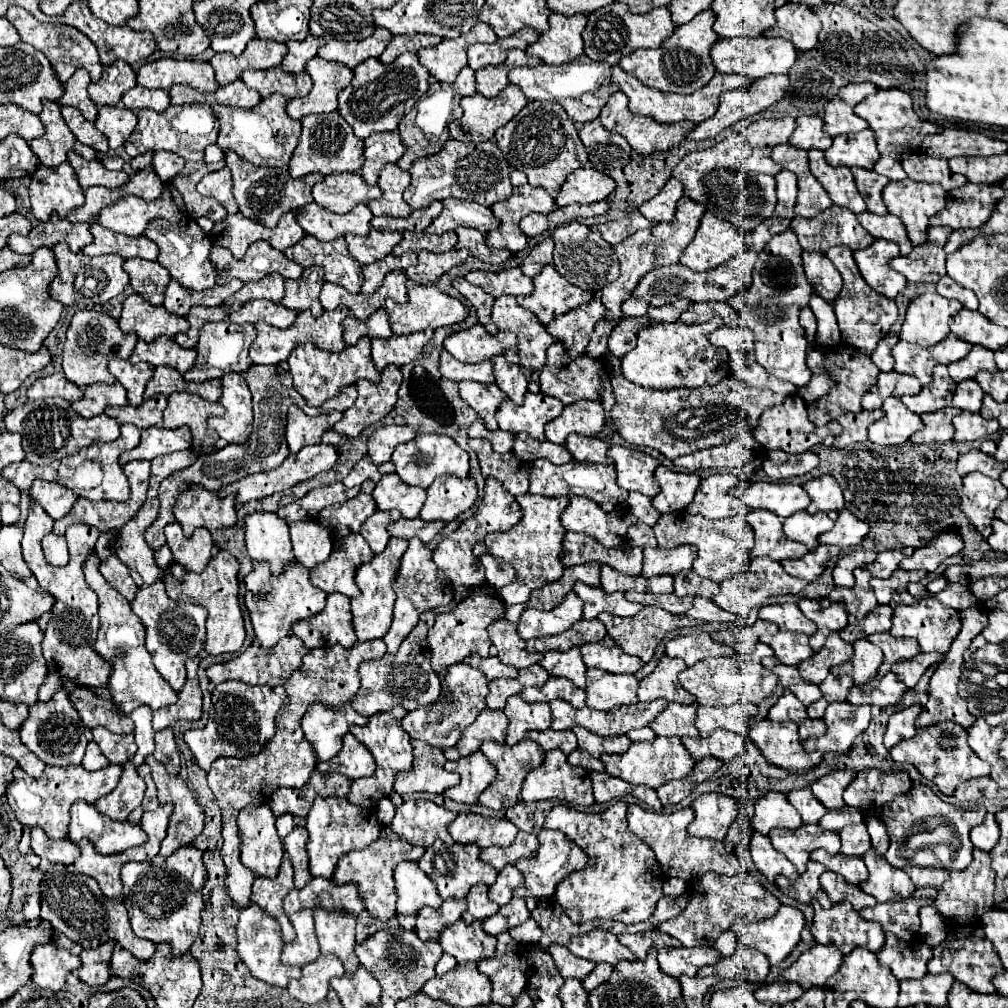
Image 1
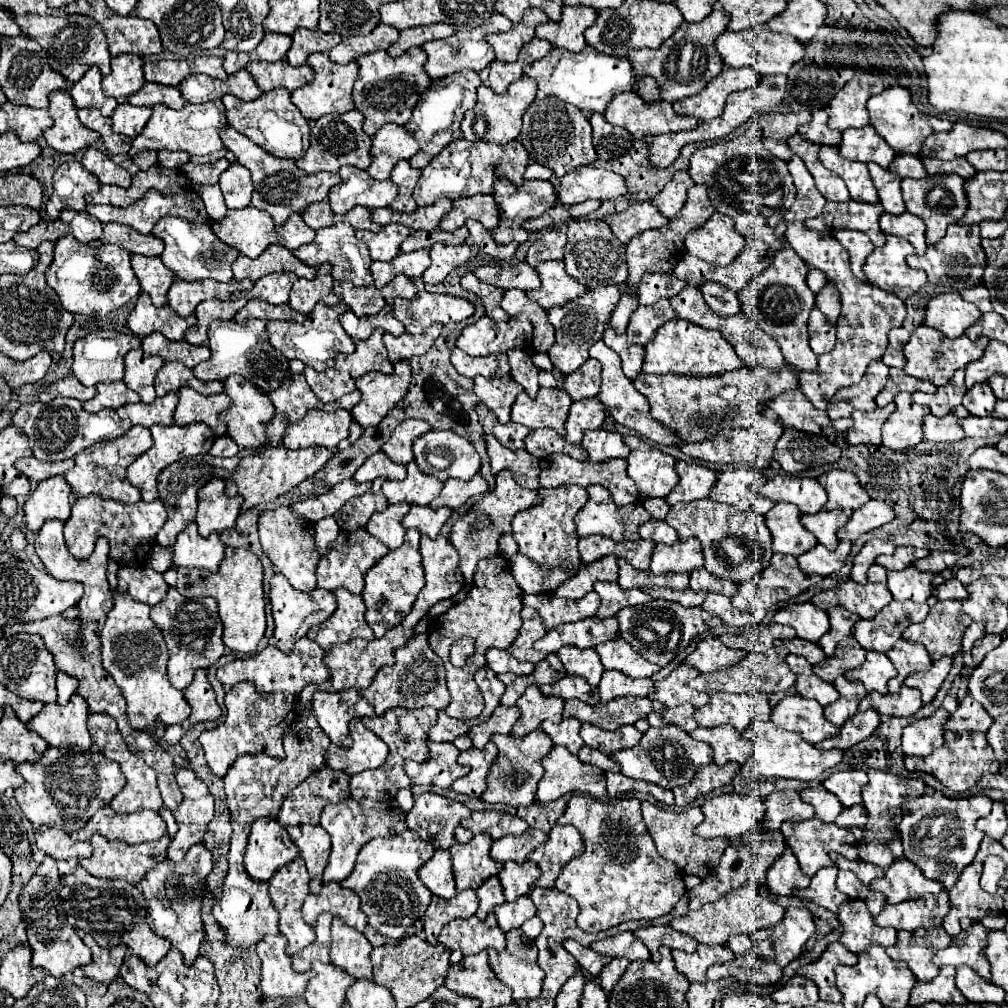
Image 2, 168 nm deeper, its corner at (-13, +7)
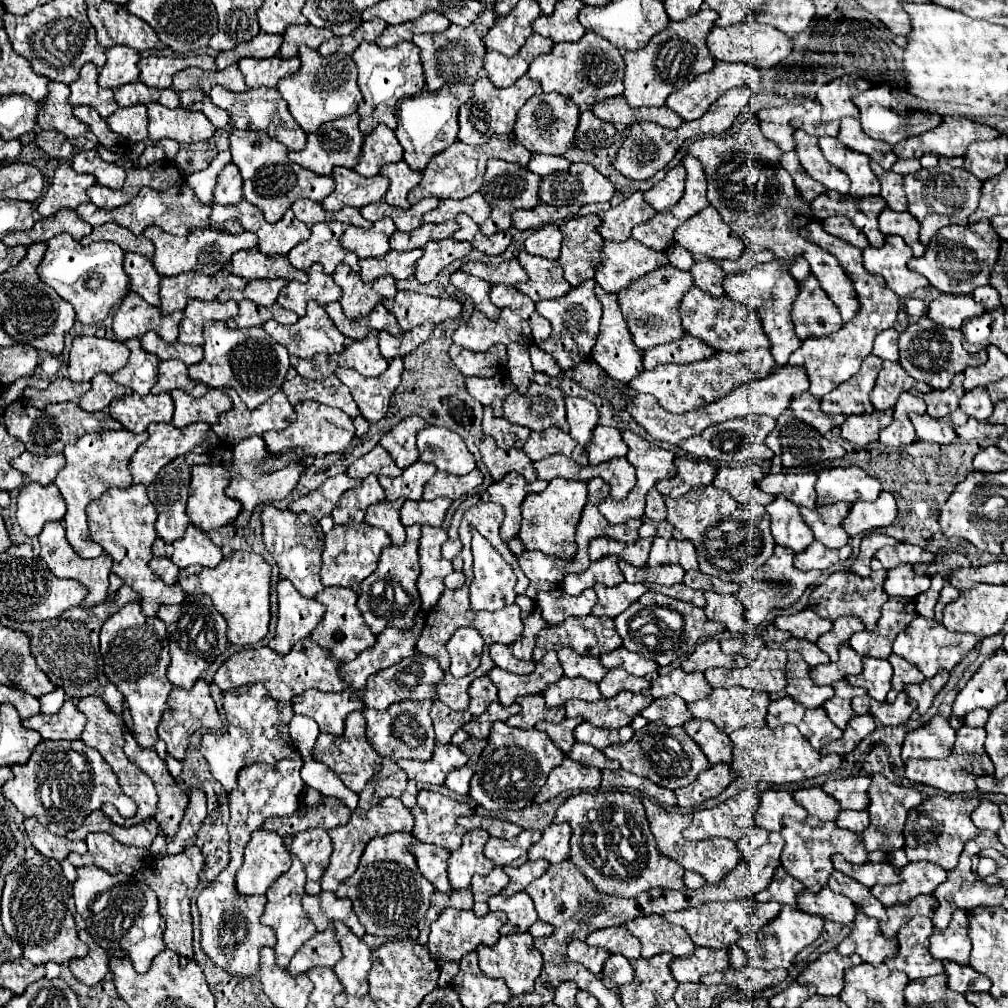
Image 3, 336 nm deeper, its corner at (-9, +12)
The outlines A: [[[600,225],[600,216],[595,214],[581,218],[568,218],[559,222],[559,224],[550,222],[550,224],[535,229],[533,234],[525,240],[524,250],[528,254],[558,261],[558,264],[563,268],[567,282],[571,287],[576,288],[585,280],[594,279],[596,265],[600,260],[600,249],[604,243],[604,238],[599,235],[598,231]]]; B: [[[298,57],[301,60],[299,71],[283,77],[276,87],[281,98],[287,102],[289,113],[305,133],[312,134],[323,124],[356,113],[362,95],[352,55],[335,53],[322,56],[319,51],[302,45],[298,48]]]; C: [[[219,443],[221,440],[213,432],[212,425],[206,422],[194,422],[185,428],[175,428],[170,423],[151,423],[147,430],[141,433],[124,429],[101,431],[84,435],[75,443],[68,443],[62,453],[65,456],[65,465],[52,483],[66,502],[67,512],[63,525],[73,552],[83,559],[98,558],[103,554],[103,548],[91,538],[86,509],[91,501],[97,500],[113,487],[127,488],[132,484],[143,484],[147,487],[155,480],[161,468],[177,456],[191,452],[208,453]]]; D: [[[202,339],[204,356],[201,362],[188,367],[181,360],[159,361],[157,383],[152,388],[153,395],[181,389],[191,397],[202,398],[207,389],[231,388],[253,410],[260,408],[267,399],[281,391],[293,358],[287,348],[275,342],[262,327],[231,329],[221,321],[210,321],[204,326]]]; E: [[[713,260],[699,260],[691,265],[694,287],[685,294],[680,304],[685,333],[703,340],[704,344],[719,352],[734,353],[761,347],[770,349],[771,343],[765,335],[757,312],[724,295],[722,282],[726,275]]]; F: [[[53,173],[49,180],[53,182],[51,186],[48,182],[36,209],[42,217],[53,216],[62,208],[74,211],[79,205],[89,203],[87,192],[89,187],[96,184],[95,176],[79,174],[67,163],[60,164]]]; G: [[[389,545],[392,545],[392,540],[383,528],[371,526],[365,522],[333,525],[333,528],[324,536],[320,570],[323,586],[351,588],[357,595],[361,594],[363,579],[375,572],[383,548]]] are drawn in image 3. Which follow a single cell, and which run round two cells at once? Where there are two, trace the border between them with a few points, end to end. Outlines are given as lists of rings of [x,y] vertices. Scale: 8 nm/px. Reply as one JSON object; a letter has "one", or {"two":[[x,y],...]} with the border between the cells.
{"A":{"two":[[558,224],[557,227],[561,235],[558,260]]},"B":"one","C":{"two":[[146,431],[148,436],[135,450],[129,460],[128,469],[134,483]]},"D":{"two":[[188,367],[187,374],[208,388]]},"E":{"two":[[694,287],[699,287],[713,296],[724,295]]},"F":"one","G":"one"}

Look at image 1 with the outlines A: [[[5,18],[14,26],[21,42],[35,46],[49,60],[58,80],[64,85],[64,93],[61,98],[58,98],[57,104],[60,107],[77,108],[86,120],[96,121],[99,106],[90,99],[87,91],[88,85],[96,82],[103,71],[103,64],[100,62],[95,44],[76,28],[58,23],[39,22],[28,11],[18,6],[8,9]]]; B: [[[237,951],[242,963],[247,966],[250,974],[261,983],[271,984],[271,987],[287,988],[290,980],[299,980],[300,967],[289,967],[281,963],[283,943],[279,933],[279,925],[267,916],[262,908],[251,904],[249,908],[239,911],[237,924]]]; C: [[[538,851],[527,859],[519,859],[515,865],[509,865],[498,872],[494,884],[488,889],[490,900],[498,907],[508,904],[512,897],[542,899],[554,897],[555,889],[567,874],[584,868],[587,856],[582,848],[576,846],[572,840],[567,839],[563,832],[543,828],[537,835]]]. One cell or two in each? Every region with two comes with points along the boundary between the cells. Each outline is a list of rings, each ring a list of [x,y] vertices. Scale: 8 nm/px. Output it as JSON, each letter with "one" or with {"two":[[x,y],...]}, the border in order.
{"A":{"two":[[91,82],[87,72],[81,66],[64,84]]},"B":"one","C":{"two":[[515,864],[515,867],[523,875],[523,882],[512,892],[513,896]]}}

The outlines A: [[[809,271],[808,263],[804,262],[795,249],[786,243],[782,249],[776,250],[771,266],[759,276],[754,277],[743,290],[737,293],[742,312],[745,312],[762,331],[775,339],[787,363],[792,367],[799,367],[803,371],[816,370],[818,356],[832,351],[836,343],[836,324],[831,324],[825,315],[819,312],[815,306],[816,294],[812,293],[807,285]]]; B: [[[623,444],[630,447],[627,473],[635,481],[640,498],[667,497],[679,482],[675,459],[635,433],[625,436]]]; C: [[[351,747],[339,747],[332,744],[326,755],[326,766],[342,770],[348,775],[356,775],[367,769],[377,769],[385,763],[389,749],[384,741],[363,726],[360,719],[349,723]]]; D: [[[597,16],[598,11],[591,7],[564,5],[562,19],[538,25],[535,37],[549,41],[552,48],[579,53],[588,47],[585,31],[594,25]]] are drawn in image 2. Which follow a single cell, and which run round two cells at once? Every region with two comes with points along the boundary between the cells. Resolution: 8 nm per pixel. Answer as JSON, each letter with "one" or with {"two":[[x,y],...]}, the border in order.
{"A":{"two":[[814,305],[808,316],[807,332],[809,334],[808,344],[817,356]]},"B":"one","C":"one","D":"one"}

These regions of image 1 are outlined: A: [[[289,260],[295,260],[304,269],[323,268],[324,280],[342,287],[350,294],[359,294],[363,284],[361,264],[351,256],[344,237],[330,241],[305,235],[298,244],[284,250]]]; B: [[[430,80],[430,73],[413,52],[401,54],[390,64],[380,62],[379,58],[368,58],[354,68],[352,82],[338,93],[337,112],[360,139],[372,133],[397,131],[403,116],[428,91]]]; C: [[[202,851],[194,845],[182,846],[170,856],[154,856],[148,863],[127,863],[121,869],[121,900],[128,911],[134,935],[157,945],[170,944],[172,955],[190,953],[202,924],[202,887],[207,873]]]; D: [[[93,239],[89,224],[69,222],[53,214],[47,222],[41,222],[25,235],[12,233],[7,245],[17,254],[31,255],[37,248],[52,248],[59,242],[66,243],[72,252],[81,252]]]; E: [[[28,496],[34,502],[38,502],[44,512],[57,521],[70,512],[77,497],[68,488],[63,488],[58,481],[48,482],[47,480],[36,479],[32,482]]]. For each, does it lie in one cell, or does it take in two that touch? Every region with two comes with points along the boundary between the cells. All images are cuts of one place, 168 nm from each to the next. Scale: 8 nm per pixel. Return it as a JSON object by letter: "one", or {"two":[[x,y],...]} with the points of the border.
{"A":"one","B":"one","C":"one","D":"one","E":"one"}

